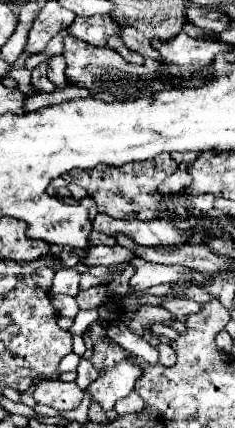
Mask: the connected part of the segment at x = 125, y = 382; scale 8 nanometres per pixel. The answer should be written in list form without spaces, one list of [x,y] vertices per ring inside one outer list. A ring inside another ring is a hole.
[[[123,360],[121,364],[113,368],[105,368],[99,372],[99,378],[87,388],[91,404],[99,404],[103,412],[109,412],[115,408],[117,400],[129,396],[133,392],[133,384],[141,370],[131,364],[129,360]]]

